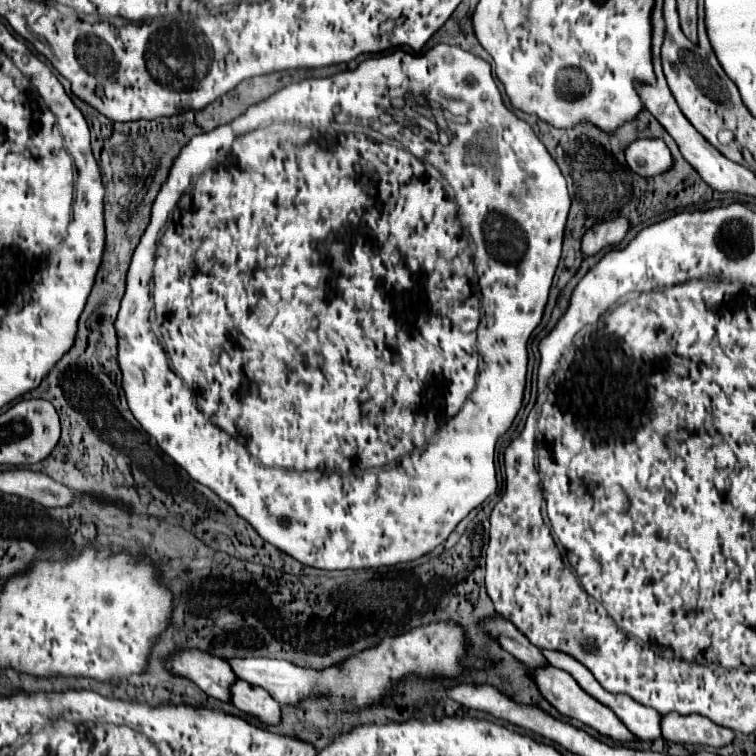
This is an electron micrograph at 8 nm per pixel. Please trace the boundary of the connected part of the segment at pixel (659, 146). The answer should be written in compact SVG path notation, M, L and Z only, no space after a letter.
M642 138L642 140L634 140L626 148L626 162L636 174L656 176L670 170L672 156L664 140Z

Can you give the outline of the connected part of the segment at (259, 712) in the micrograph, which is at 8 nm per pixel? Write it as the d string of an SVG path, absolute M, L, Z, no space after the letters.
M236 680L234 686L230 686L230 700L238 710L260 718L264 724L280 722L280 704L260 686Z

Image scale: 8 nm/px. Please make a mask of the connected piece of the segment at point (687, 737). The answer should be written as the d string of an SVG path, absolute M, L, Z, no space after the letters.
M662 714L660 728L662 728L664 740L702 744L702 746L714 746L714 748L726 746L734 738L734 732L710 722L704 716Z

